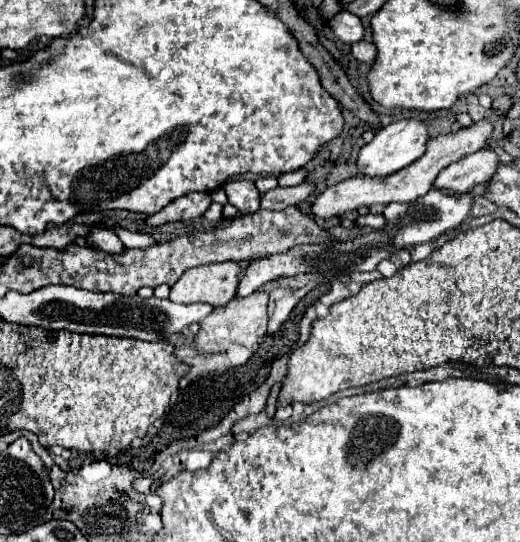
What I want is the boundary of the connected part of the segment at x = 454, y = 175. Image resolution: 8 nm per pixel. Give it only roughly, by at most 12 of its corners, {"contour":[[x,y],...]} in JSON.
{"contour":[[480,150],[436,176],[436,190],[470,192],[484,184],[500,160]]}

